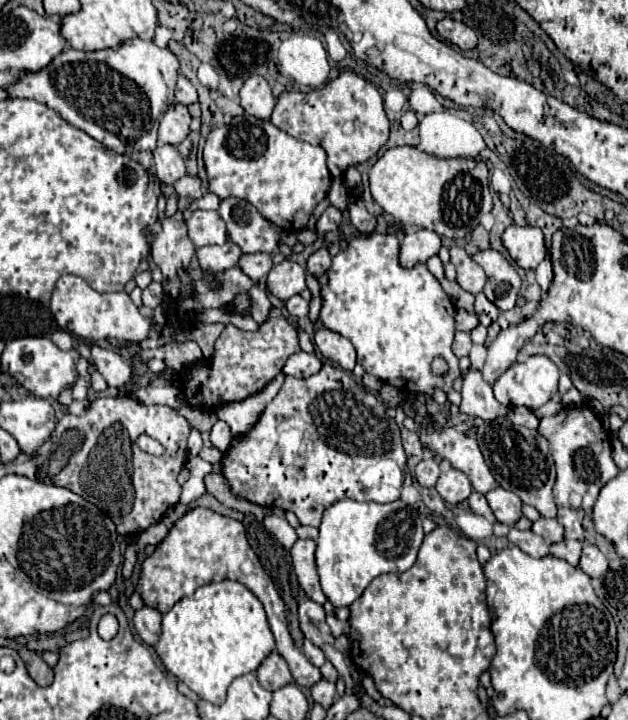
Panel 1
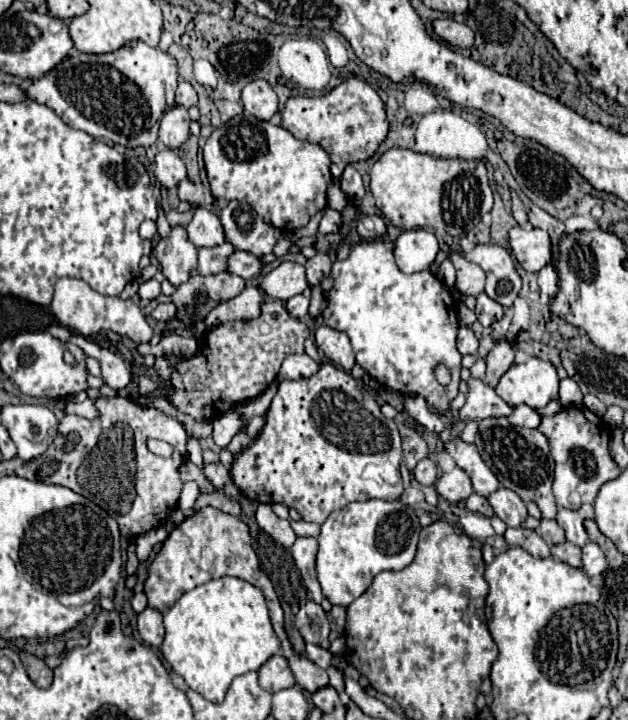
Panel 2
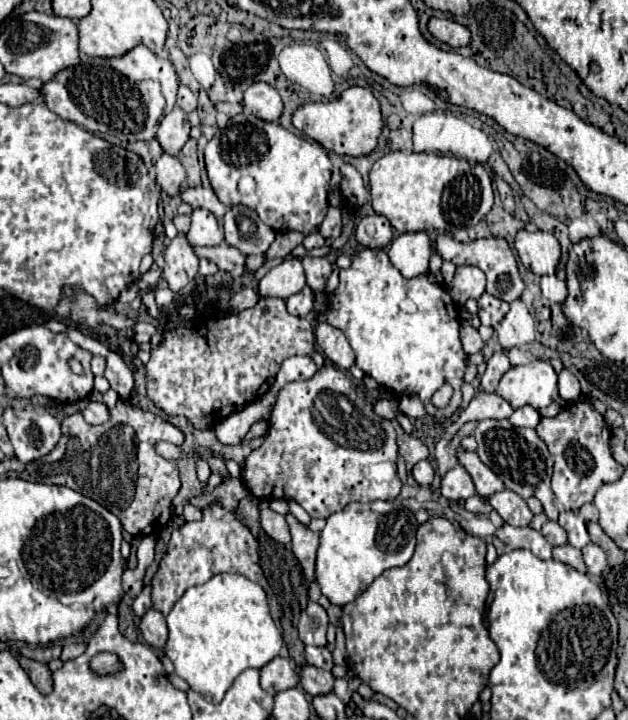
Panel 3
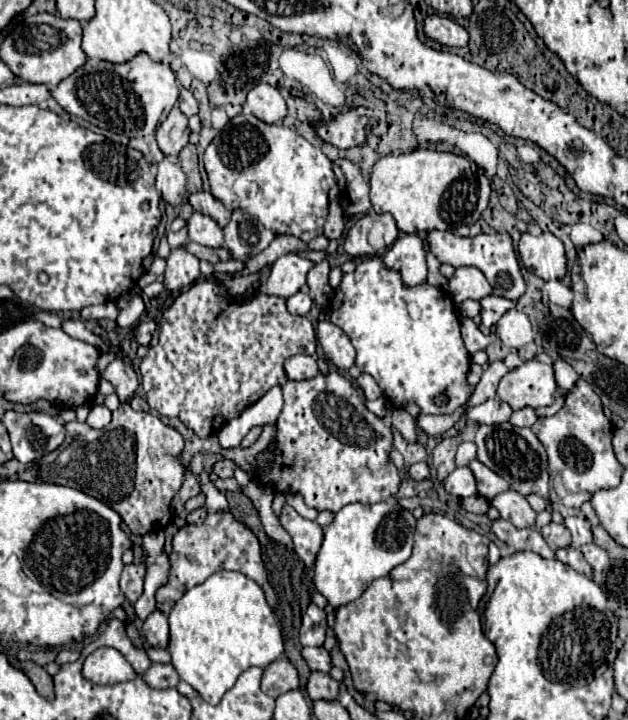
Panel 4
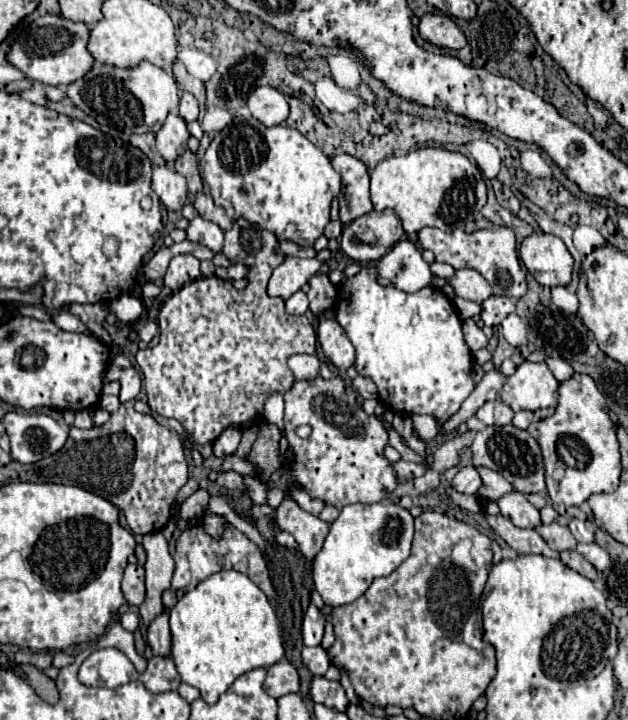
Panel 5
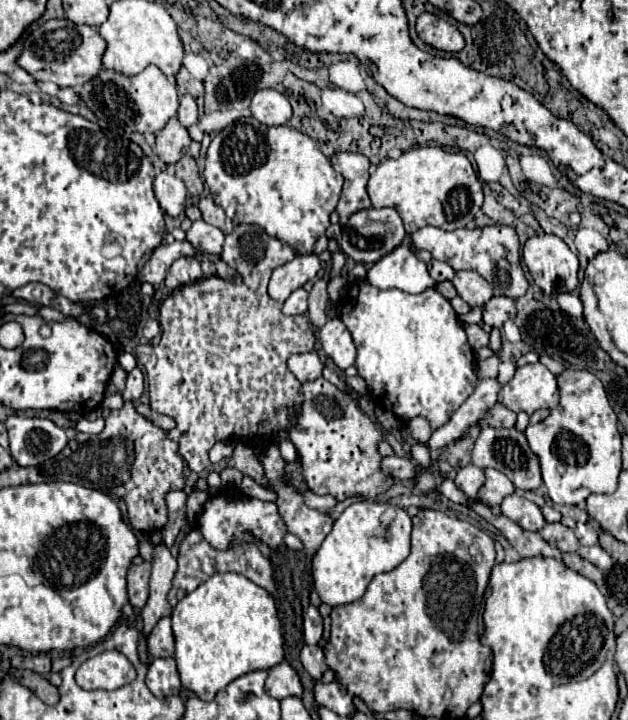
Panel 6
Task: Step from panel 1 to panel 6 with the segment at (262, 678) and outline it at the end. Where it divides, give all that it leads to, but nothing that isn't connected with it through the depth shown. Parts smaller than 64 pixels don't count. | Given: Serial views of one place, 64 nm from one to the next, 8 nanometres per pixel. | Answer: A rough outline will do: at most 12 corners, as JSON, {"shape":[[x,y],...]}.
{"shape":[[288,662],[268,670],[266,692],[276,700],[302,696]]}

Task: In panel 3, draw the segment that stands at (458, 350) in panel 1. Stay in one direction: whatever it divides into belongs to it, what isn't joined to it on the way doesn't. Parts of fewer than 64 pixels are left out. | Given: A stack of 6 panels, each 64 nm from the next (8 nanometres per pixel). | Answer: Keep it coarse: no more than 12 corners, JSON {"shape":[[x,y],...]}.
{"shape":[[464,320],[460,338],[464,352],[476,354],[484,348],[478,330]]}

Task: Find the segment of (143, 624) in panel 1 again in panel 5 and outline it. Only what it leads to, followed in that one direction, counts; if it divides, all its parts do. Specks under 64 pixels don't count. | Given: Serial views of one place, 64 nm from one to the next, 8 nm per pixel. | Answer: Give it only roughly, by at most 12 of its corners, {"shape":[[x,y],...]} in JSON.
{"shape":[[168,612],[148,626],[148,644],[156,656],[170,656]]}

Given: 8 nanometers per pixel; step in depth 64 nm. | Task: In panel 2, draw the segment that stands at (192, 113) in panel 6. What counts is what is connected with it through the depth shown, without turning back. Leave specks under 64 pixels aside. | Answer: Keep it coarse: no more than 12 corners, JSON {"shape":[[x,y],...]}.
{"shape":[[178,80],[176,104],[190,108],[198,104],[196,90]]}

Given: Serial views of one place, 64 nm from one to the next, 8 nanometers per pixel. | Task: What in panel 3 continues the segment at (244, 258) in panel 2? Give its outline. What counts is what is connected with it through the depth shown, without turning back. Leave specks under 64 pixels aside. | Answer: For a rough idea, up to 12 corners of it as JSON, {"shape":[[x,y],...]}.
{"shape":[[228,244],[194,246],[220,270],[244,274],[244,256]]}

